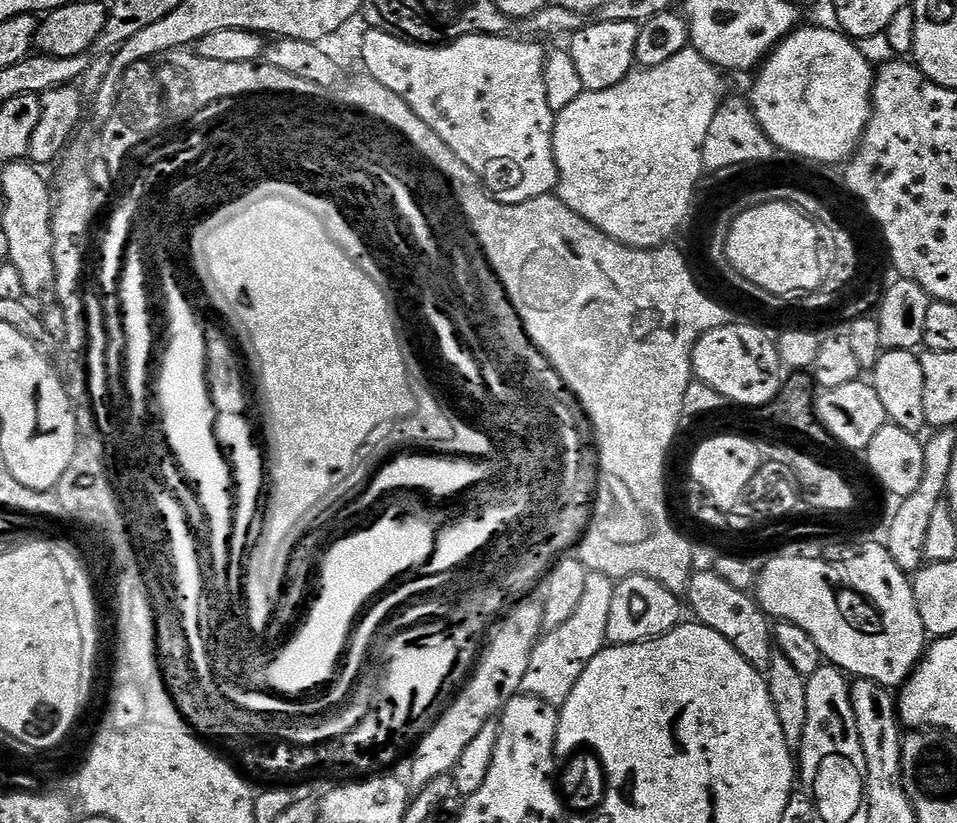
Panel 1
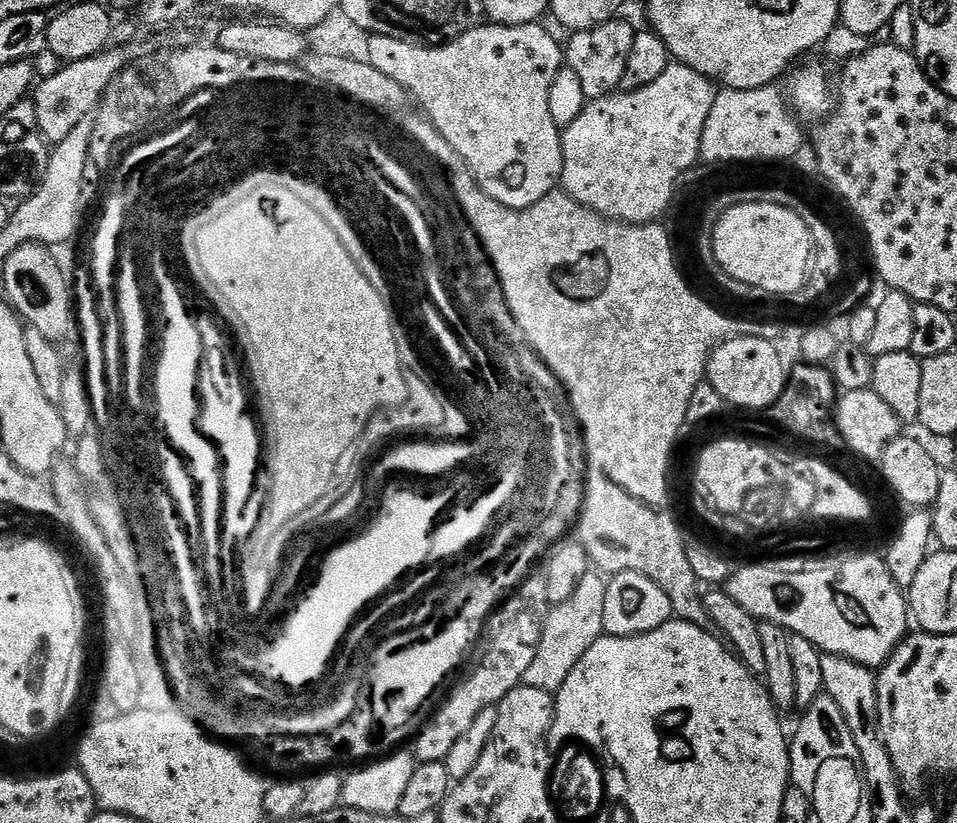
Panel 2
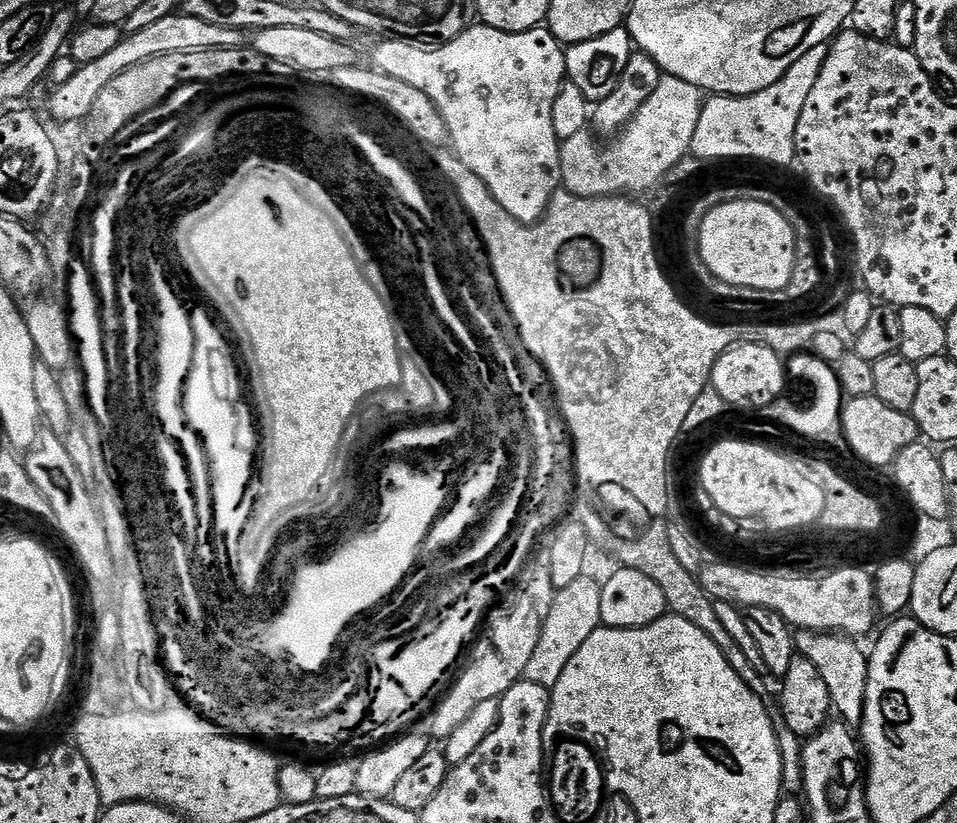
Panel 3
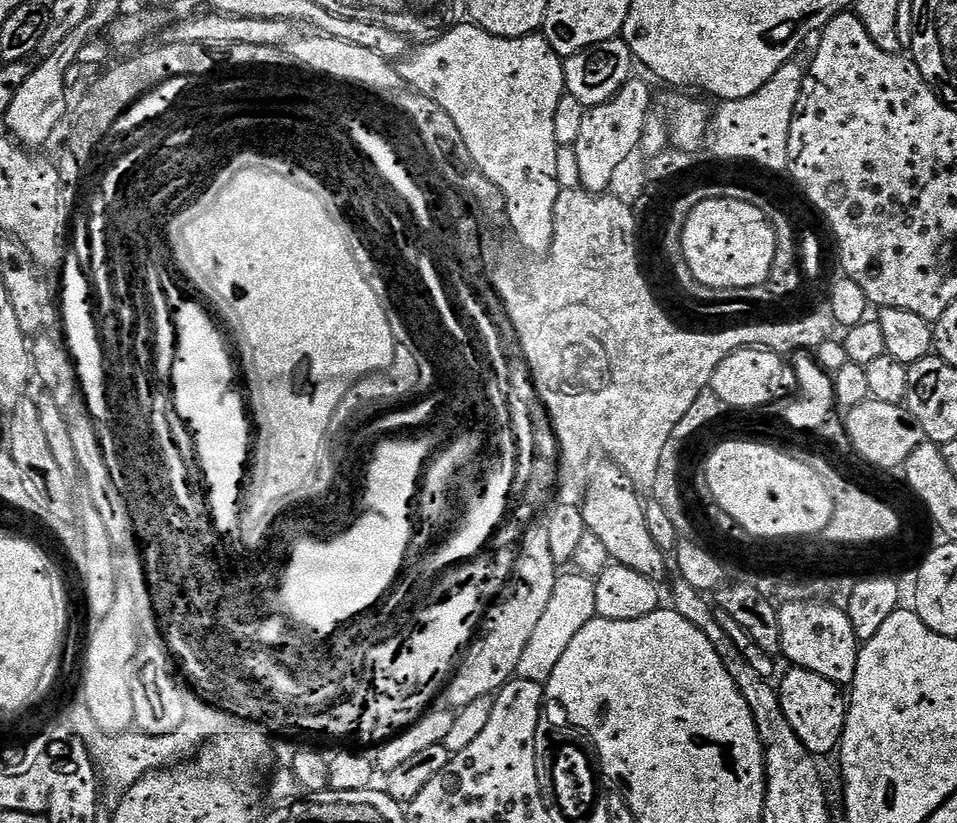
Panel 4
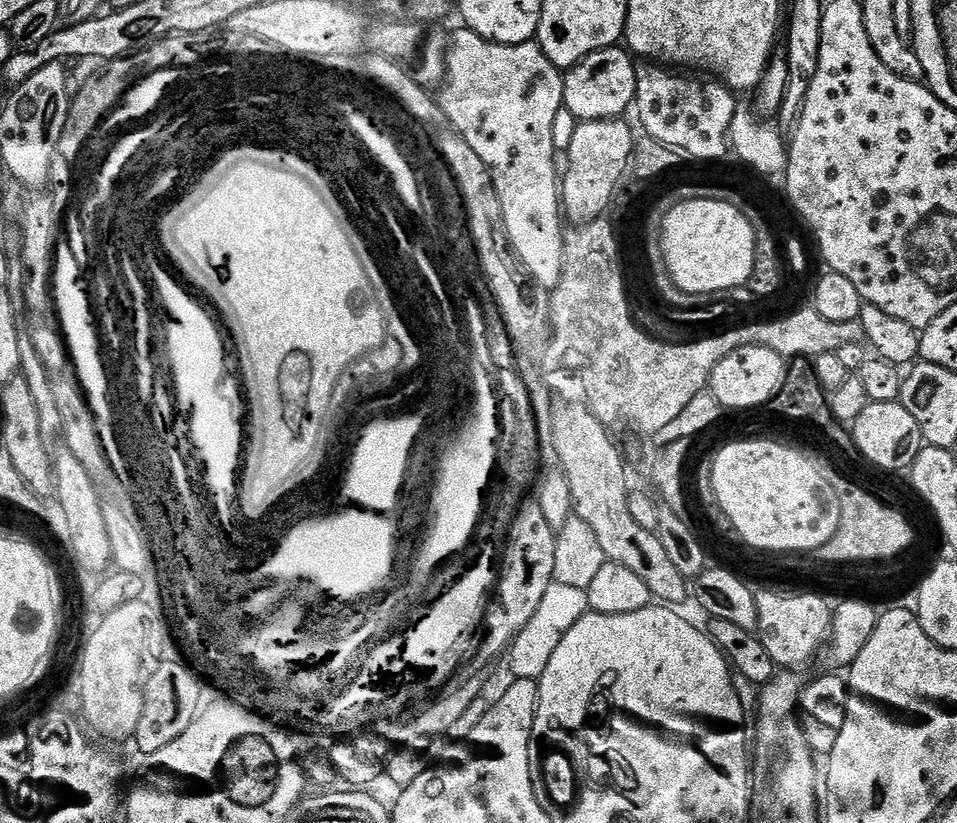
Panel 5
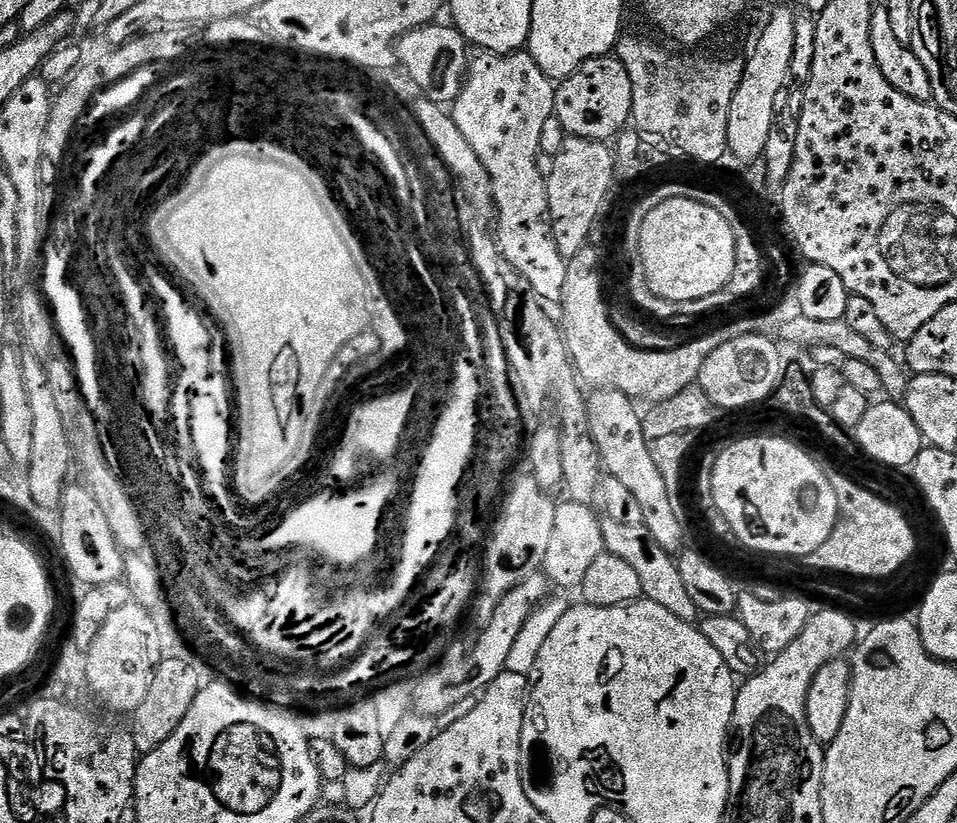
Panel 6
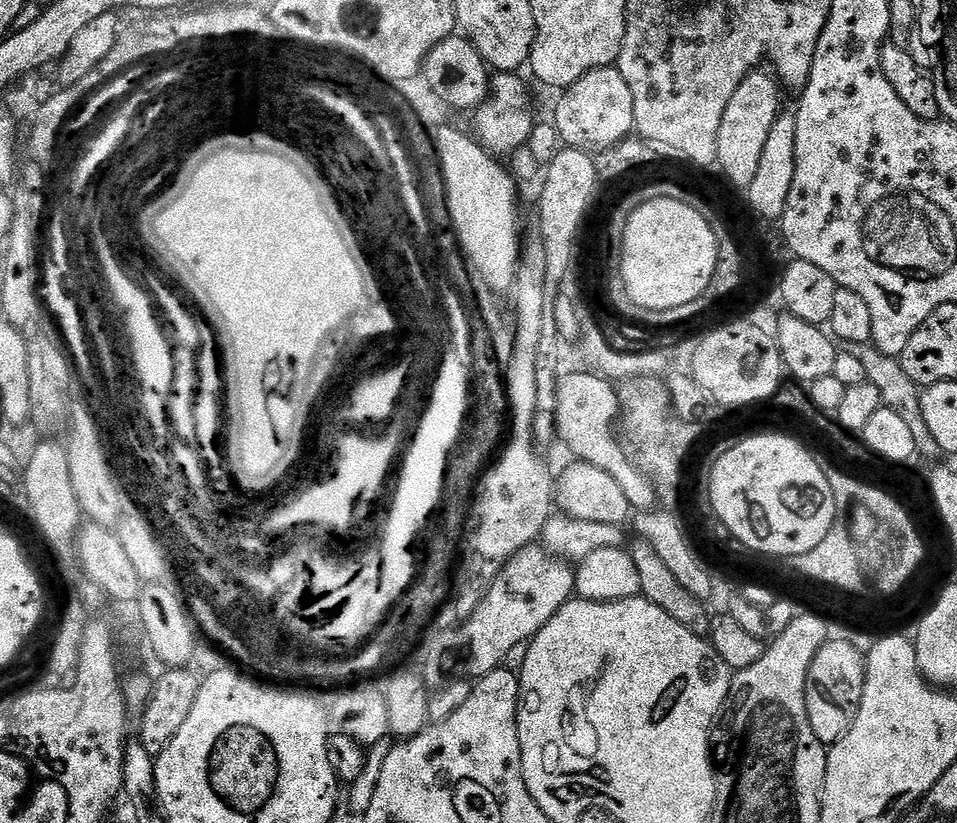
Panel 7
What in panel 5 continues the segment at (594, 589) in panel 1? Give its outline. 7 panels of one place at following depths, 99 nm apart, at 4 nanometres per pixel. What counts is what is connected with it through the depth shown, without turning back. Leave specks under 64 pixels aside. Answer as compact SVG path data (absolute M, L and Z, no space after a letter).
M553 582L546 590L546 595L542 598L542 603L538 605L538 610L534 610L534 618L522 626L522 630L514 638L514 642L508 647L506 661L511 674L518 680L539 681L540 675L546 670L550 663L550 657L554 655L554 650L558 650L558 642L566 638L566 630L578 622L589 612L588 590L578 589L573 586L566 586L565 583Z

